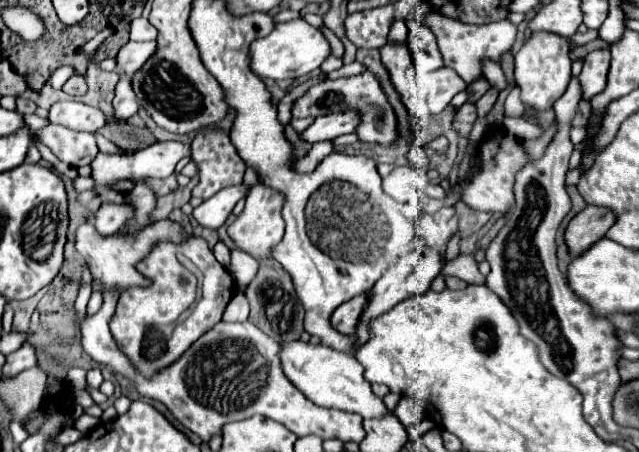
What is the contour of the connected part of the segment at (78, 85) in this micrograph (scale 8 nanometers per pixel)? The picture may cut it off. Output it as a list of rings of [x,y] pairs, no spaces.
[[[72,76],[72,78],[64,84],[62,90],[64,90],[66,94],[70,94],[70,96],[82,96],[82,94],[88,92],[86,78],[84,78],[84,76]]]

